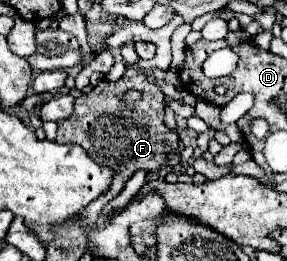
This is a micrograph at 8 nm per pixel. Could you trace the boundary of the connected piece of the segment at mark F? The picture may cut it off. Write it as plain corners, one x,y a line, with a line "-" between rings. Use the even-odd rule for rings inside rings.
127,66
127,72
123,74
121,80
109,82
101,80
91,94
81,94
75,100
75,110
71,118
59,122
57,130
57,142
59,144
79,144
85,148
85,152
101,166
107,166
113,170
113,182
105,190
101,198
91,202
87,208
83,208
79,218
83,220
89,228
95,226
99,212
103,210
105,204
109,204
127,184
127,180
137,172
159,172
163,162
177,152
179,144
179,132
165,128
165,106
163,106
163,92
159,90
157,84
151,84
147,76
133,66
-
137,86
141,92
141,100
135,104
123,104
123,94
131,88
-
169,144
169,152
163,152
163,148

